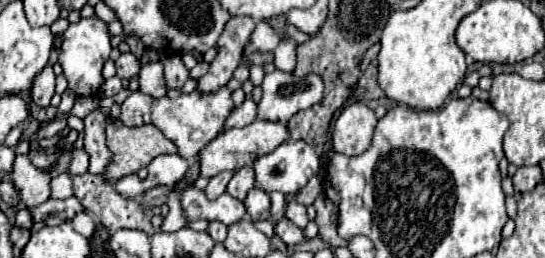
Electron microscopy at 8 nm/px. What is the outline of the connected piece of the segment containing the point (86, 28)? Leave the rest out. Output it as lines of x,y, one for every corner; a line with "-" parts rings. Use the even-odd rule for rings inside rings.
97,16
93,18
81,18
77,24
69,24
69,28
61,36
61,48
59,48
59,64
63,66
63,74
69,82
69,90
73,90
77,96
95,96
101,90
103,74
101,68
109,58
111,36
107,30
107,24
99,20

